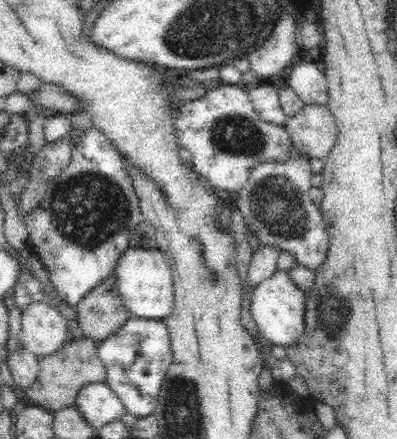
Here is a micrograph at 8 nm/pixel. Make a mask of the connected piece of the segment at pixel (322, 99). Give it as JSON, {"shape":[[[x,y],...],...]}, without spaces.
{"shape":[[[302,61],[294,65],[287,84],[305,104],[327,104],[327,80],[318,62]]]}

